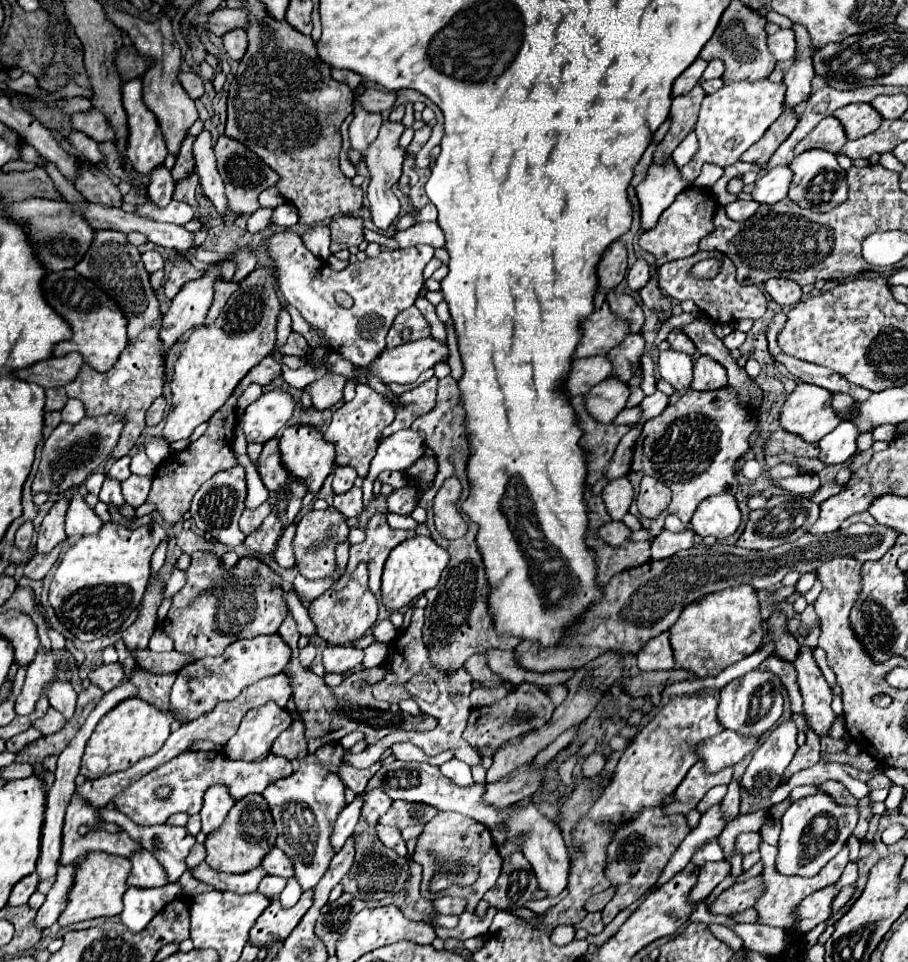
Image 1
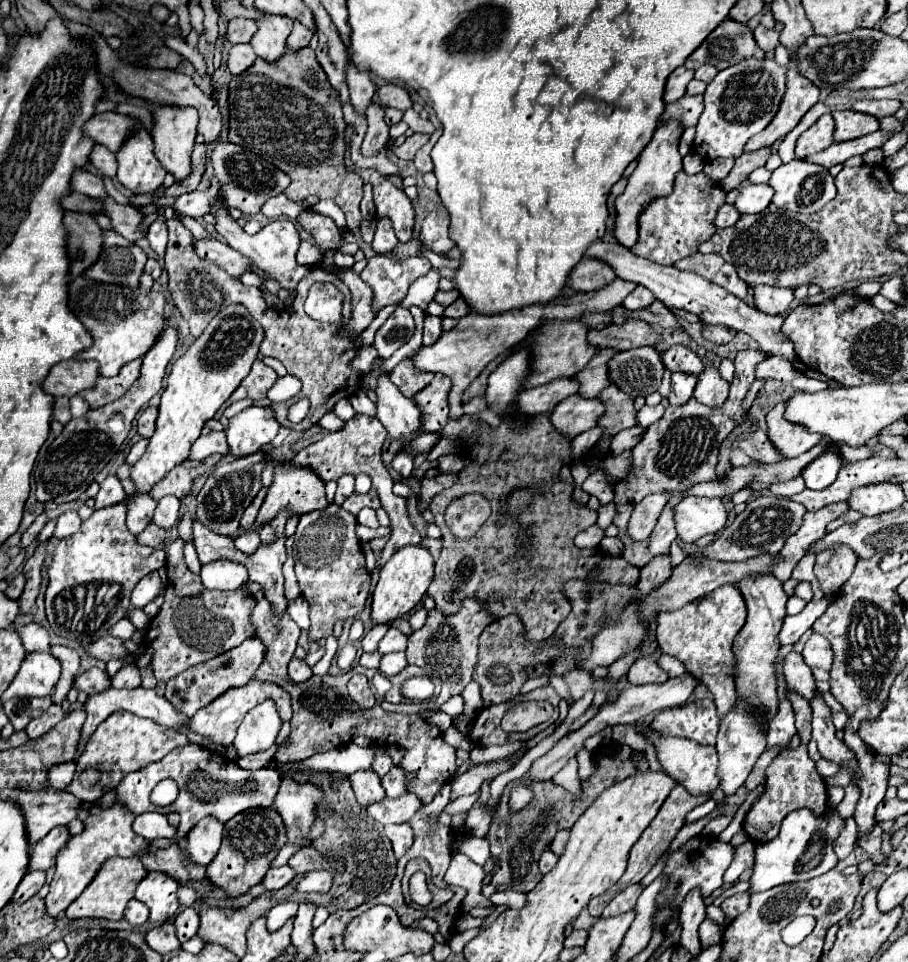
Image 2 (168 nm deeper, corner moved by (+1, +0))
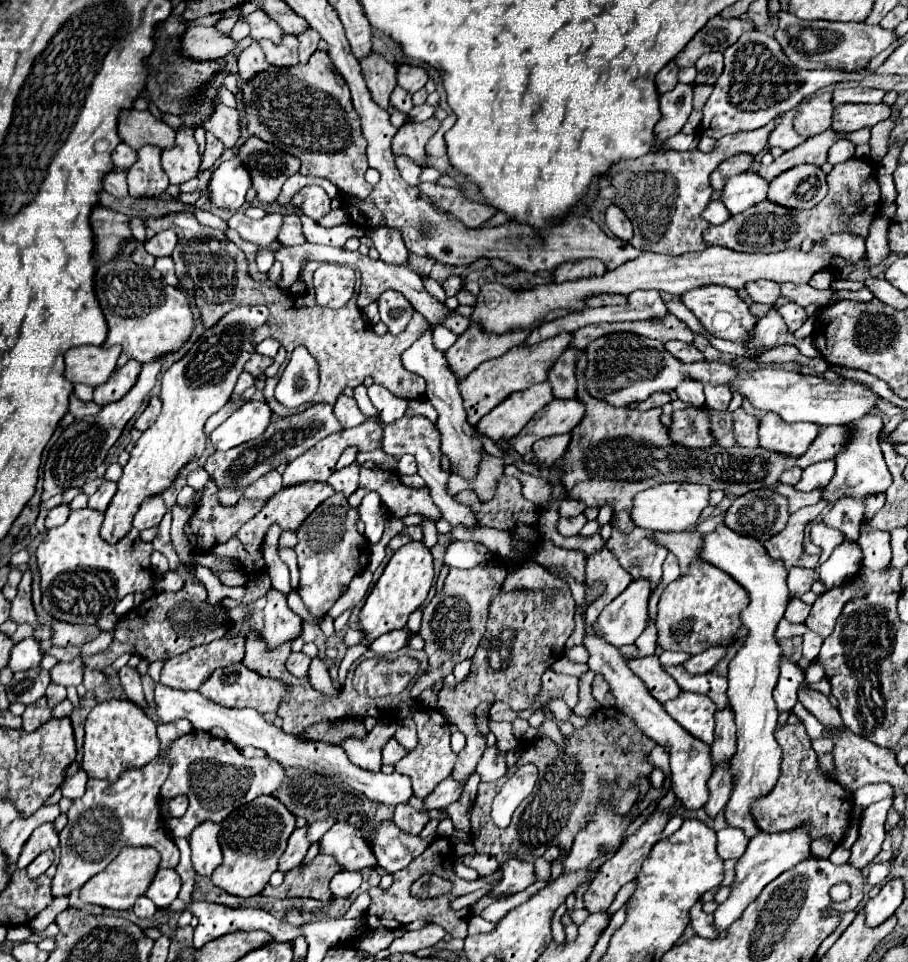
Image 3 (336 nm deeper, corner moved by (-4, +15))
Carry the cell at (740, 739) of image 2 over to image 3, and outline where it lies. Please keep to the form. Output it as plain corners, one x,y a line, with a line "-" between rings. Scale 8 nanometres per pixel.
729,760
725,764
717,764
713,776
709,778
711,796
709,796
707,804
705,804
705,812
709,816
715,816
727,804
727,800
729,800
729,788
733,788
733,780
731,778
733,776
729,776

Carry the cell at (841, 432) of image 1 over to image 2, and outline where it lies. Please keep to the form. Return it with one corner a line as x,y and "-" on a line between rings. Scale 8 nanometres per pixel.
828,447
828,451
824,451
824,455
820,455
820,459
816,459
808,465
808,471
804,471
802,477
804,477
808,489
818,491
818,489
826,489
828,485
832,485
838,471
840,471
840,457
836,455
836,449

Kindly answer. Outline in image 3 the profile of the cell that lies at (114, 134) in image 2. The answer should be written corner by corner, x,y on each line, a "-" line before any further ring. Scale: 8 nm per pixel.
121,110
119,116
119,136
133,150
145,144
157,144
159,148
169,148
175,142
175,130
163,120
155,118
149,110

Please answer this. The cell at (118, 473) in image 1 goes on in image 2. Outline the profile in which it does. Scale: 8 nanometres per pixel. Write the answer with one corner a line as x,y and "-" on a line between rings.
110,475
106,477
106,481
100,485
100,491
98,495
94,497
96,505
94,509
102,509
102,507
110,507
110,505
116,505
116,503
122,503
124,501
124,489
120,485
120,479
116,475

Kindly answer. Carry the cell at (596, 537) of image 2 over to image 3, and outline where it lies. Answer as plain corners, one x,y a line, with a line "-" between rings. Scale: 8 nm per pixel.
579,514
579,516
575,516
575,518
561,518
557,530
559,530
563,536
575,536
575,534
579,534
579,530
581,530
585,524
587,524
585,514

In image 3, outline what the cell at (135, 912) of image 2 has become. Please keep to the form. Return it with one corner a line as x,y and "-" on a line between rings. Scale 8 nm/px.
139,896
135,906
133,906
133,912
139,916
139,918
151,918
155,914
157,906
147,898
147,896

